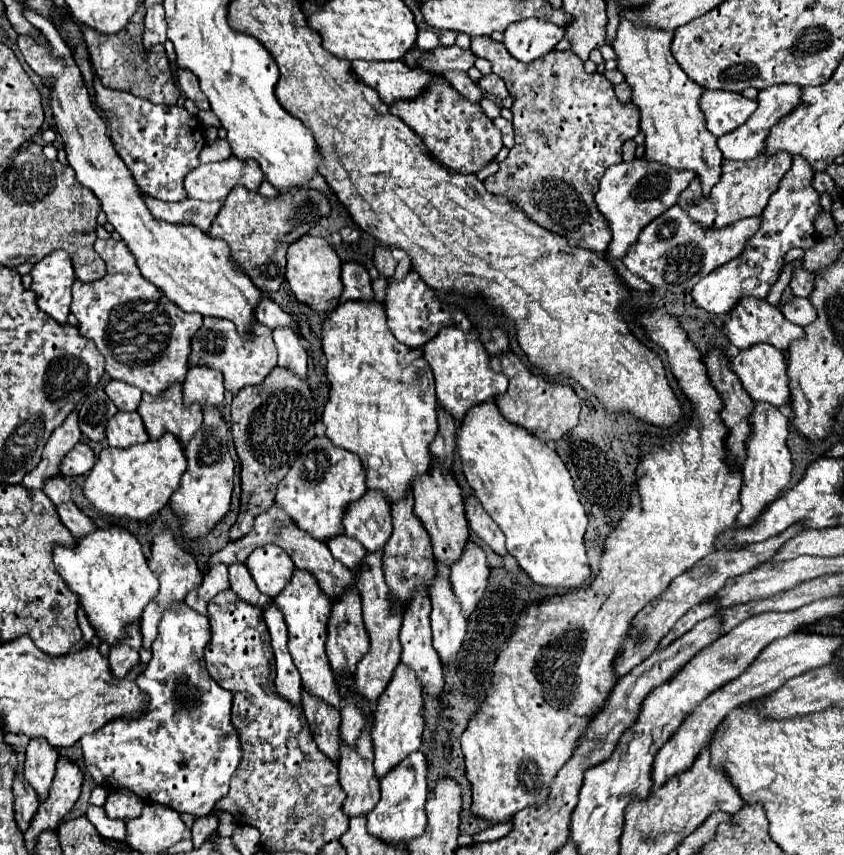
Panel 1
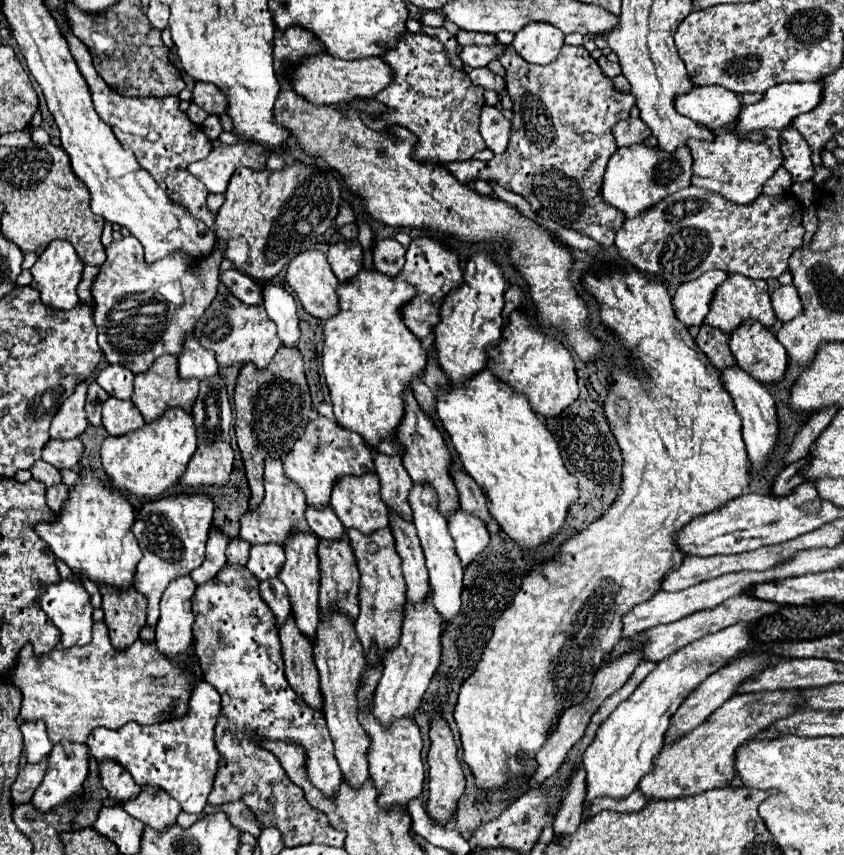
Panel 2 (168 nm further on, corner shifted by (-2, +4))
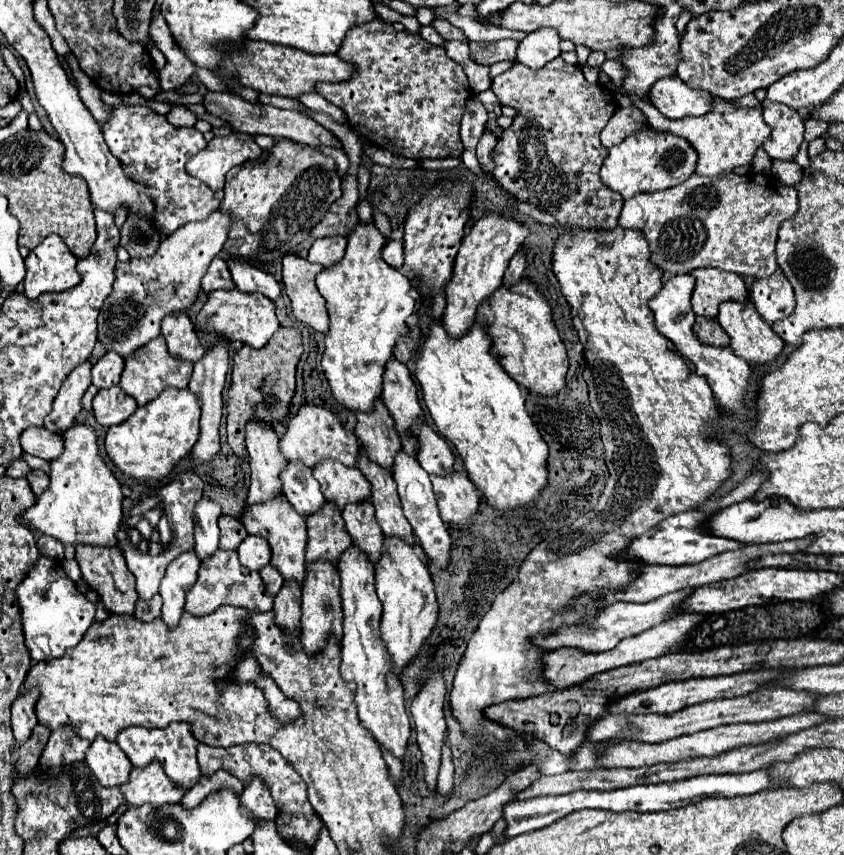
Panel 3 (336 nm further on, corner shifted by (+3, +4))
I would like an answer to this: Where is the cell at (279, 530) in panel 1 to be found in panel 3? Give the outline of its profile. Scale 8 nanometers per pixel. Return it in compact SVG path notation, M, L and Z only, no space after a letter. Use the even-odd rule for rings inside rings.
M251 418L245 426L245 446L251 464L251 488L247 506L261 504L273 496L279 496L279 472L281 468L285 468L287 460L279 450L279 438L273 428L261 424L261 420L257 418Z

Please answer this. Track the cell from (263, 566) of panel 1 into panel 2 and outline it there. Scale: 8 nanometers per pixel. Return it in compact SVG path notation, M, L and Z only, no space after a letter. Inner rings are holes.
M264 544L264 546L252 546L250 548L250 560L248 560L248 570L254 574L258 582L270 580L278 576L278 572L284 566L284 548L278 544Z

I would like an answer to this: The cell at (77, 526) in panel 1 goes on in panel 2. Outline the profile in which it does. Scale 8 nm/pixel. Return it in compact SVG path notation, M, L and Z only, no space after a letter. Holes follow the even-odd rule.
M58 484L58 486L48 488L46 502L48 502L48 506L50 506L56 514L60 514L60 512L62 512L64 504L68 502L68 498L70 498L70 490L68 490L68 486L66 486L66 484Z

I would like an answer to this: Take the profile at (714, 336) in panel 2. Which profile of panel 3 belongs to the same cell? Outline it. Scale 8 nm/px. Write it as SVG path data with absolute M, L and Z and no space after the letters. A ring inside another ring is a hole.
M697 316L697 318L695 318L693 332L695 332L697 338L701 338L701 342L705 342L705 344L729 346L729 336L727 336L727 332L725 332L725 330L717 324L717 320L713 320L713 318Z

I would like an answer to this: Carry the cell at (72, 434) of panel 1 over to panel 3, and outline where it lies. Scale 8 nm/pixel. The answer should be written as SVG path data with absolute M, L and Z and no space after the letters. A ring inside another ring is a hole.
M85 360L79 366L75 366L61 384L61 390L53 402L53 410L45 416L43 426L55 434L61 432L63 428L69 428L83 408L81 398L89 388L89 384L91 384L91 362Z

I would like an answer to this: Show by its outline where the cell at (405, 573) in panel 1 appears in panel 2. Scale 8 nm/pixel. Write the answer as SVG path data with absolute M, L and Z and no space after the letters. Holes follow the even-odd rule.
M376 452L374 464L376 464L376 474L380 476L384 504L388 506L390 512L396 512L406 522L412 522L412 508L408 496L414 484L402 466L402 460L394 460L392 456L378 456Z

